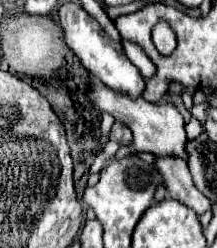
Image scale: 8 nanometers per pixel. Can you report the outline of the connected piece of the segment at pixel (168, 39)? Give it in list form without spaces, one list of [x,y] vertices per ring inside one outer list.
[[[159,23],[155,29],[153,29],[153,43],[155,47],[163,53],[163,55],[169,55],[173,49],[175,49],[175,33],[171,31],[169,25],[165,23]]]

